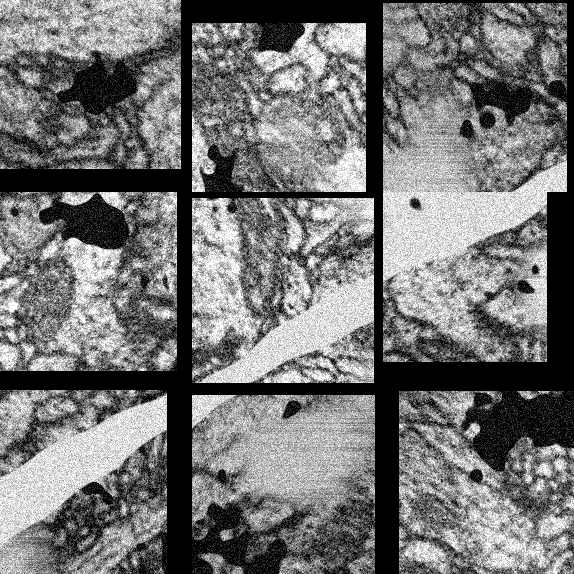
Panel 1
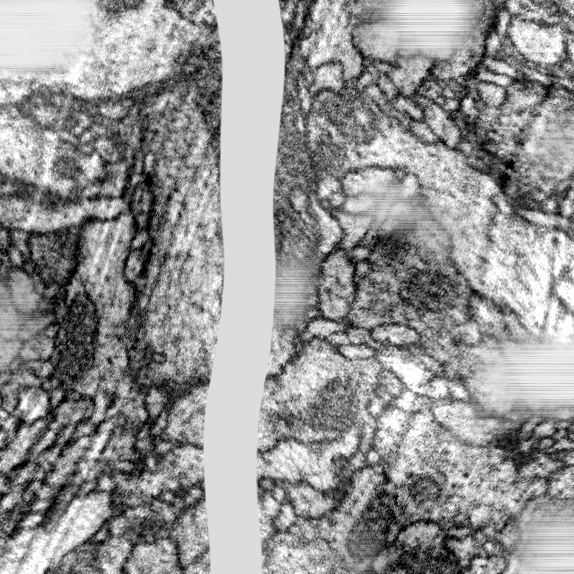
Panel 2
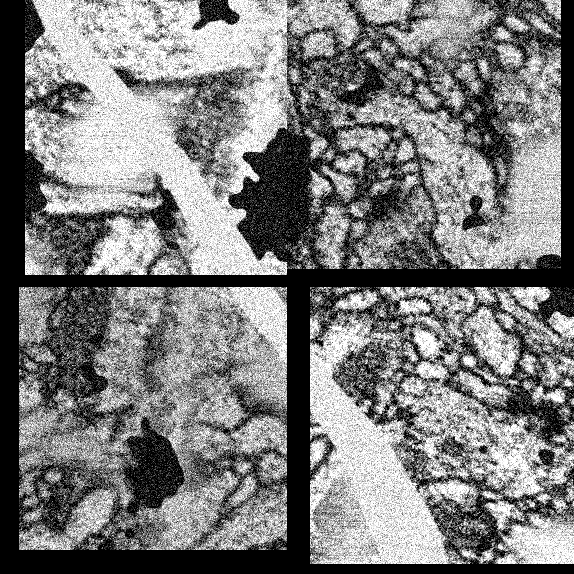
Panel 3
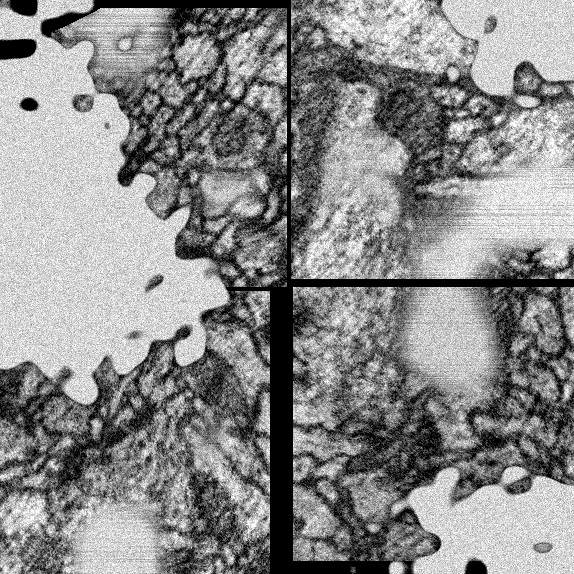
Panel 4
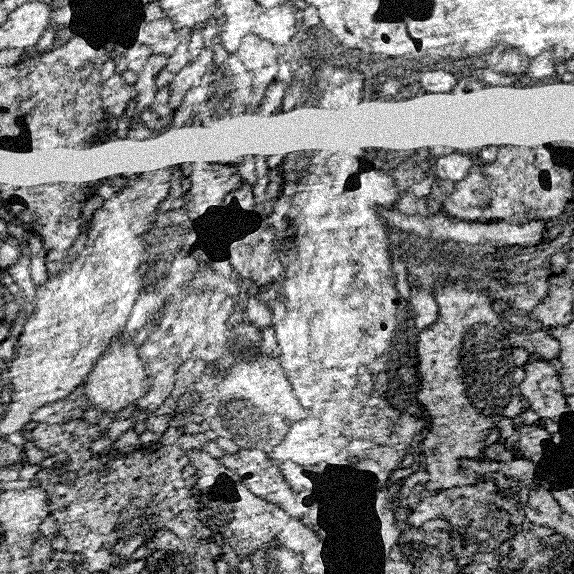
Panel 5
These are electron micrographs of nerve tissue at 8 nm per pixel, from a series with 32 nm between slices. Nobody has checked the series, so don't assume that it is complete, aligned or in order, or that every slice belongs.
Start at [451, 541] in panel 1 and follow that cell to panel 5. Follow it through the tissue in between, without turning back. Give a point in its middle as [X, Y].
[105, 503]

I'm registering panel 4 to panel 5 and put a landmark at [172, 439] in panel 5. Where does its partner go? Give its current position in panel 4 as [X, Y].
[157, 404]

